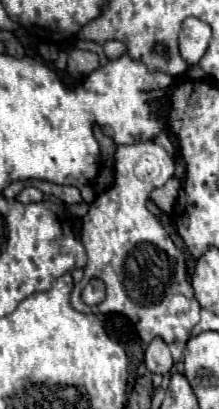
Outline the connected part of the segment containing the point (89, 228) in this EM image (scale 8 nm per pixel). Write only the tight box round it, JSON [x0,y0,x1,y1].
[72,144,200,342]

